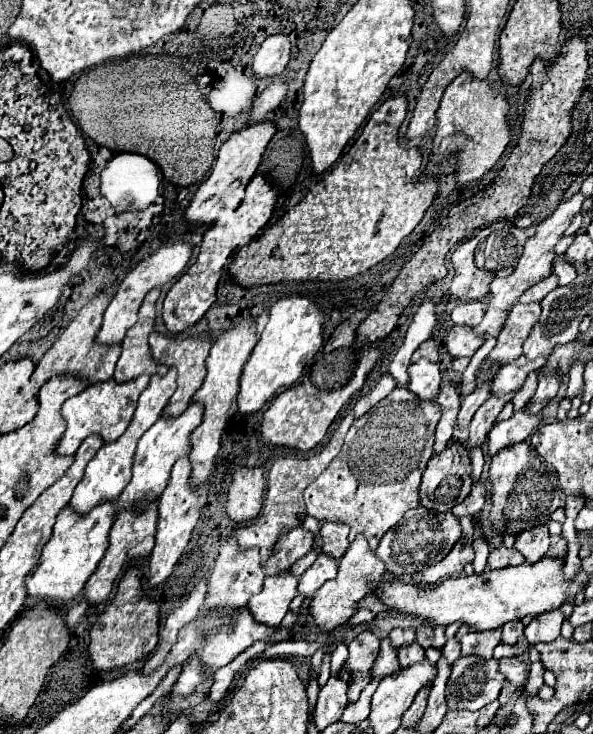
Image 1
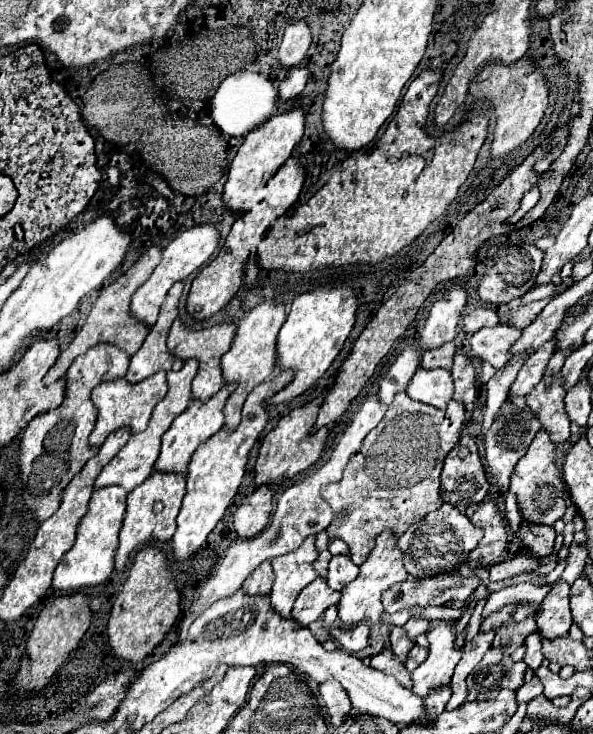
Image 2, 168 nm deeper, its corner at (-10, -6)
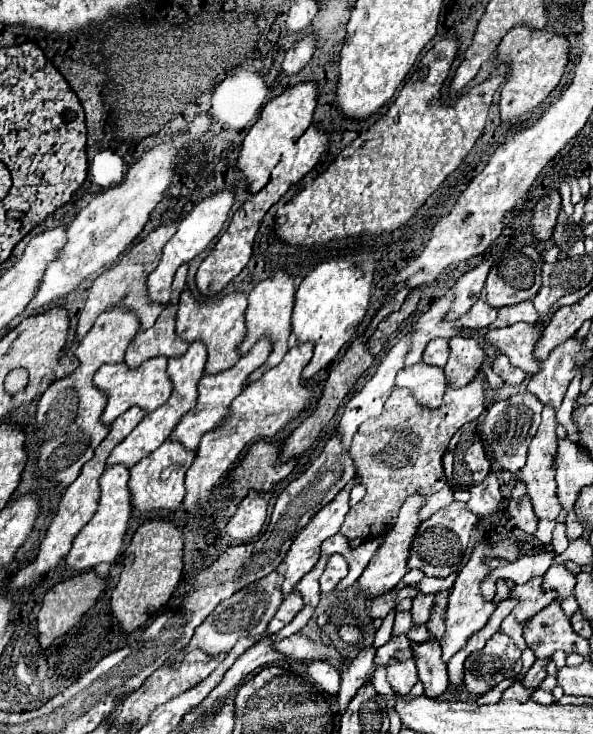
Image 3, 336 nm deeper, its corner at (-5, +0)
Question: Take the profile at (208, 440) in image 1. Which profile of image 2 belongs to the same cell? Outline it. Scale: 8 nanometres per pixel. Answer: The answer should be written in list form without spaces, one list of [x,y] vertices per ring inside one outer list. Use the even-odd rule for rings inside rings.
[[[264,301],[264,303],[256,305],[238,323],[234,343],[232,343],[230,351],[222,357],[222,371],[224,371],[226,383],[238,383],[238,389],[230,395],[230,399],[228,399],[226,407],[224,407],[226,427],[228,429],[238,427],[240,411],[242,411],[242,405],[246,401],[246,395],[256,385],[260,385],[262,381],[266,381],[268,377],[274,375],[274,371],[276,371],[276,339],[278,339],[278,331],[284,325],[284,321],[286,321],[286,305],[276,303],[276,301]]]

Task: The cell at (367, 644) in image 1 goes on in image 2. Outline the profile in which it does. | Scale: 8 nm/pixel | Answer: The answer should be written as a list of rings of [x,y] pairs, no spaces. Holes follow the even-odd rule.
[[[384,651],[384,653],[374,655],[372,661],[370,661],[370,665],[372,665],[374,669],[378,669],[378,671],[384,671],[384,673],[388,673],[388,675],[394,675],[404,687],[412,689],[414,681],[410,681],[410,671],[406,671],[404,663],[398,661],[392,651]]]

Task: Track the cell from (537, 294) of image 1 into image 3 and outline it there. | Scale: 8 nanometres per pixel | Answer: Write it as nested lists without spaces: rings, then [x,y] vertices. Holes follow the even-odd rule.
[[[523,301],[523,303],[515,303],[509,307],[501,307],[497,319],[489,325],[489,329],[495,327],[509,327],[511,321],[523,321],[523,323],[535,323],[539,319],[539,313],[535,311],[531,301]]]

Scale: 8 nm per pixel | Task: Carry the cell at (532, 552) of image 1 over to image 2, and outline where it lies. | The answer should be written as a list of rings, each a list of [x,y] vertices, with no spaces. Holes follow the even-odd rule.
[[[522,521],[518,529],[518,537],[524,541],[524,545],[534,551],[538,557],[548,557],[554,549],[554,527],[544,527],[544,525],[530,525],[528,521]]]

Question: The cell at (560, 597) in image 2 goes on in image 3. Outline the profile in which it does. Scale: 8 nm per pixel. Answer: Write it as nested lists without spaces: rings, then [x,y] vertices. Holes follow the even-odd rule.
[[[551,565],[543,575],[541,587],[545,591],[555,591],[557,603],[563,603],[573,591],[573,583],[575,583],[575,575],[571,571],[567,571],[563,565]]]

